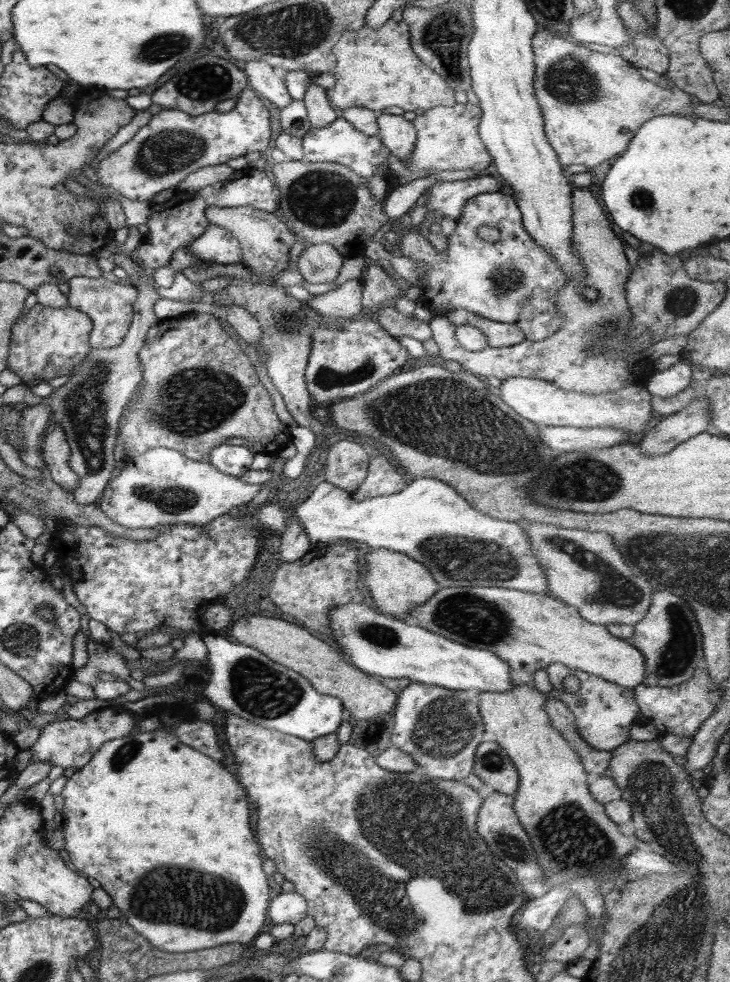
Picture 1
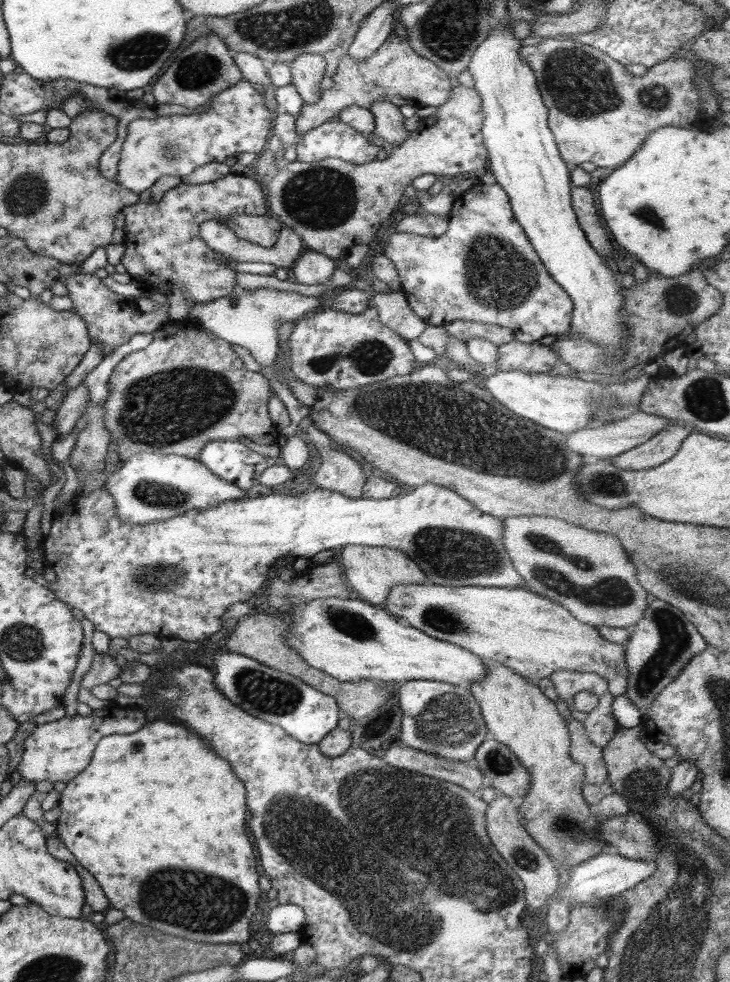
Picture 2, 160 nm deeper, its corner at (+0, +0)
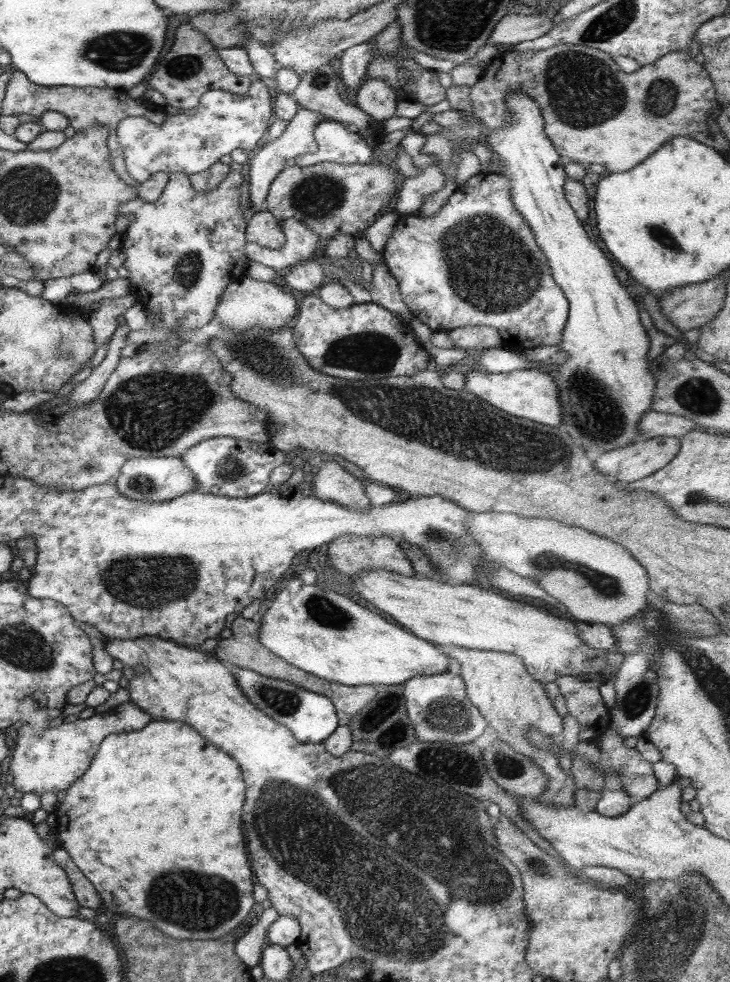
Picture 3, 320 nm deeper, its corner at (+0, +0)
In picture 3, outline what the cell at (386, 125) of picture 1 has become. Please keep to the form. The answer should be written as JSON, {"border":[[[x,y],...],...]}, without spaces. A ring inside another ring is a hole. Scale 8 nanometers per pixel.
{"border":[[[368,79],[358,90],[355,106],[360,108],[366,114],[381,125],[384,120],[388,120],[396,116],[396,108],[398,104],[398,96],[395,90],[388,86],[383,80]]]}

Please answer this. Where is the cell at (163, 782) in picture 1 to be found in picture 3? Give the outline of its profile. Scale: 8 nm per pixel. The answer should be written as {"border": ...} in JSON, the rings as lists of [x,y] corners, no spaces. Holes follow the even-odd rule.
{"border":[[[154,721],[150,722],[146,727],[136,730],[131,733],[112,733],[102,739],[102,742],[99,744],[99,749],[92,759],[91,765],[86,769],[86,772],[78,778],[77,781],[74,781],[67,789],[66,796],[64,796],[64,801],[58,803],[56,809],[54,810],[56,824],[55,824],[55,836],[58,840],[58,845],[62,847],[66,852],[69,852],[71,859],[76,863],[76,866],[83,872],[83,875],[94,885],[94,888],[98,891],[98,894],[102,899],[103,910],[110,914],[111,916],[120,914],[120,913],[130,913],[134,917],[144,919],[151,924],[154,924],[163,934],[170,936],[171,938],[176,939],[185,939],[185,940],[209,940],[210,938],[218,939],[222,936],[230,933],[232,928],[236,924],[240,924],[239,929],[243,929],[245,925],[252,920],[251,918],[246,918],[248,912],[252,910],[252,906],[256,904],[256,901],[252,900],[252,870],[250,870],[250,864],[248,864],[248,854],[246,854],[246,842],[244,842],[244,836],[242,836],[242,828],[238,832],[238,816],[240,816],[240,824],[242,824],[242,804],[244,804],[244,780],[240,776],[240,768],[238,768],[238,762],[234,762],[234,758],[224,754],[222,750],[218,750],[212,744],[208,744],[202,735],[188,726],[184,722],[178,721]]]}

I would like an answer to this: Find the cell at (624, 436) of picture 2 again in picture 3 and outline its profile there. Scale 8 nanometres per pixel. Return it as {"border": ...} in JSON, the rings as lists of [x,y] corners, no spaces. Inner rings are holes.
{"border":[[[648,411],[640,419],[640,441],[658,436],[682,438],[687,432],[697,428],[694,421],[679,414]]]}

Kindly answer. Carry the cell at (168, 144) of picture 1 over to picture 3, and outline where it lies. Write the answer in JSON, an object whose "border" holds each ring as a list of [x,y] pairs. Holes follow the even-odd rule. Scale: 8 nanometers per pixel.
{"border":[[[255,77],[246,94],[222,89],[206,91],[196,108],[184,109],[183,114],[168,115],[161,125],[136,116],[124,118],[118,123],[117,139],[124,151],[126,170],[140,184],[158,171],[198,174],[236,148],[254,153],[274,120],[273,116],[268,87]]]}

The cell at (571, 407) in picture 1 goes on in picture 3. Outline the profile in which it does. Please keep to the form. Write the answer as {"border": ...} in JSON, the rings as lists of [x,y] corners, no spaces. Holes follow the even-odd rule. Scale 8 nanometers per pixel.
{"border":[[[541,368],[514,370],[514,372],[506,374],[469,370],[464,374],[464,378],[463,390],[475,394],[478,398],[490,402],[492,406],[496,406],[508,414],[528,418],[528,420],[548,424],[548,426],[556,426],[562,422],[558,385],[549,373]]]}

